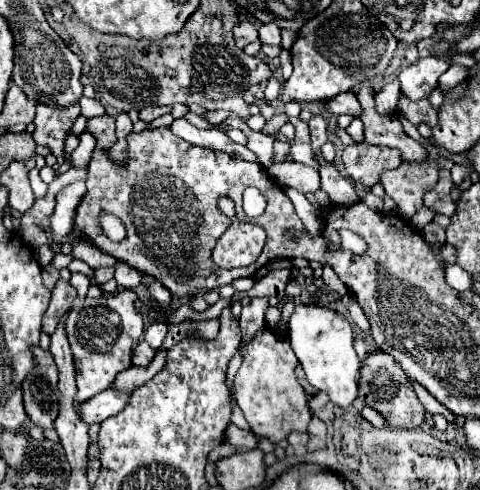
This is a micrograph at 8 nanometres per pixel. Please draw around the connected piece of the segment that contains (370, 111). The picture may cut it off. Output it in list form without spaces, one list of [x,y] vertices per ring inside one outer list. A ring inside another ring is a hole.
[[[363,80],[361,90],[357,94],[357,100],[361,104],[359,120],[363,122],[363,128],[365,128],[363,142],[365,144],[387,144],[391,148],[399,148],[405,160],[421,160],[423,156],[427,156],[425,148],[405,134],[405,130],[397,118],[381,116],[375,110],[373,96],[375,96],[375,92],[371,86],[371,80]]]

